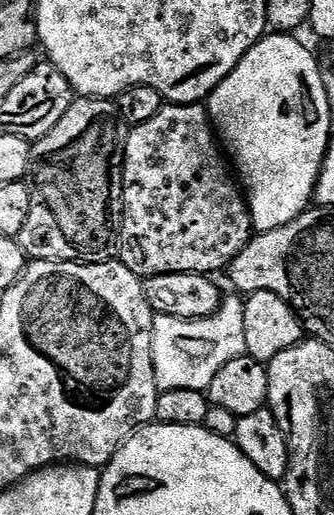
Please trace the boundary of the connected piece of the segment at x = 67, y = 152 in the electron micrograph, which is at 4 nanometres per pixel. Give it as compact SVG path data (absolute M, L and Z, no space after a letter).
M92 98L74 99L73 105L55 122L55 126L47 135L38 140L32 141L31 162L29 163L29 174L27 183L31 194L31 214L27 214L27 222L23 230L16 236L16 240L21 243L21 248L25 251L26 257L30 261L46 260L55 262L56 260L72 260L82 264L104 264L114 259L119 248L119 229L121 226L121 213L125 210L123 198L123 186L121 185L121 167L125 161L125 142L123 139L123 124L117 115L117 105L113 100L95 100Z

